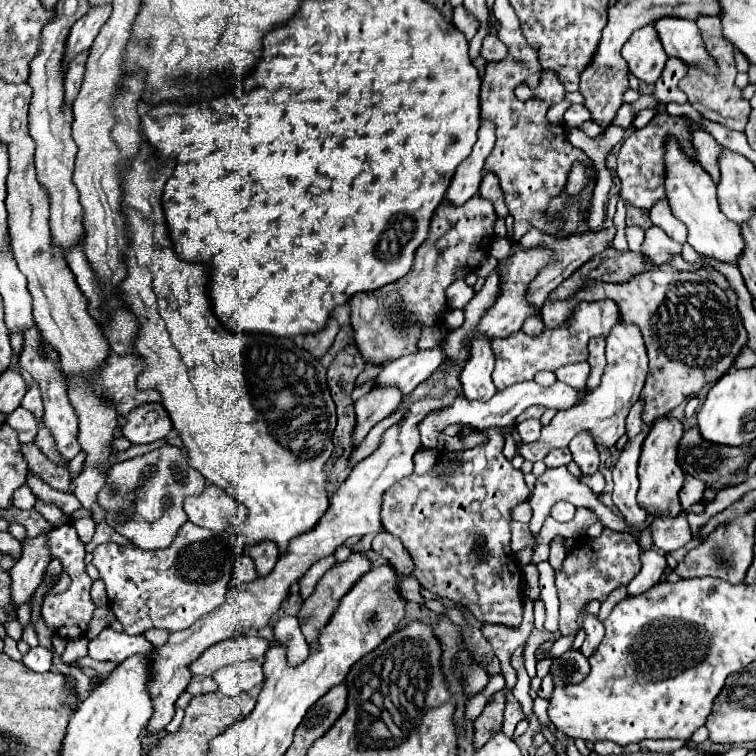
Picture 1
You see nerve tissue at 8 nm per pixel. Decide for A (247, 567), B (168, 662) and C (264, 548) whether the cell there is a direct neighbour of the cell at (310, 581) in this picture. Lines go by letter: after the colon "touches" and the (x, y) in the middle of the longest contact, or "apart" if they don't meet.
A: apart
B: touches (314, 563)
C: apart

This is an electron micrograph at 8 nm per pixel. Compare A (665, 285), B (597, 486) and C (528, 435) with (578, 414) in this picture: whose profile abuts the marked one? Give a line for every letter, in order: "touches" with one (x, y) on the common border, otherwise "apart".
A: touches (646, 352)
B: apart
C: touches (535, 440)

